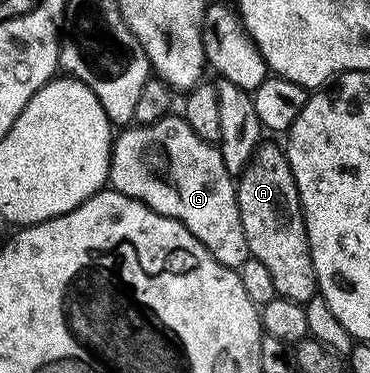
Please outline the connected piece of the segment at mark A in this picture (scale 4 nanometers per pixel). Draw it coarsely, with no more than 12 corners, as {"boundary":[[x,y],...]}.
{"boundary":[[260,142],[235,196],[250,258],[278,298],[317,294],[295,178]]}

